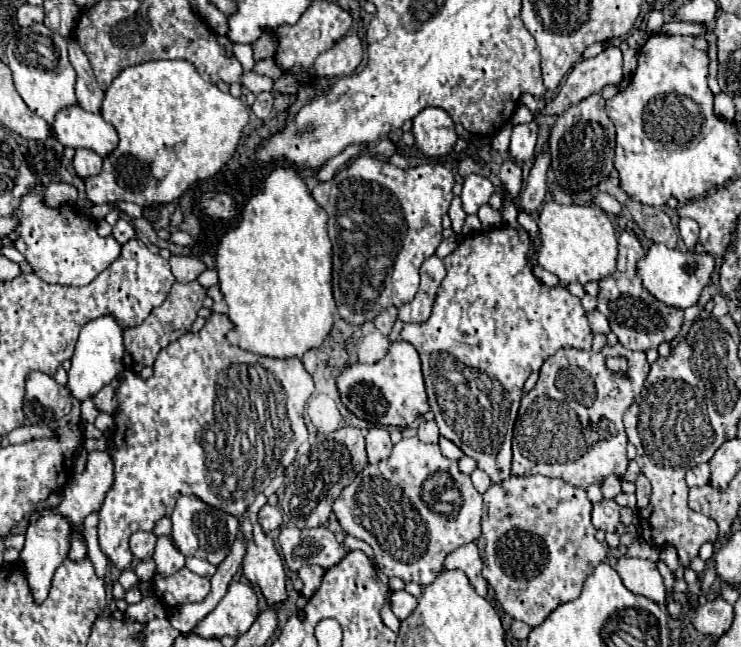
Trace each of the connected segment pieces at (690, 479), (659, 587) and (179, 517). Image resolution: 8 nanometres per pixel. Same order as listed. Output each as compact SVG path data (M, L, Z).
M702 463L696 469L690 469L686 473L686 483L688 483L688 487L708 485L710 483L710 465L708 463Z
M618 557L614 569L618 571L622 583L626 589L630 589L636 595L644 595L652 599L658 605L666 603L666 593L664 593L664 583L662 575L656 569L654 561L648 559L638 559L638 557Z
M184 495L176 501L176 507L172 511L172 541L186 557L192 555L206 559L212 565L218 565L228 555L228 549L232 547L236 537L238 537L238 519L234 515L228 515L204 503L196 495Z

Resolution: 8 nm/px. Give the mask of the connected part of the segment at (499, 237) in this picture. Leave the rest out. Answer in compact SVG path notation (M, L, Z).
M504 225L504 227L492 229L492 231L480 231L476 235L464 237L460 241L460 245L458 245L458 249L444 259L446 277L444 277L444 281L442 281L442 285L438 289L430 319L426 323L406 323L402 333L400 333L400 339L412 343L414 349L418 351L420 359L422 359L426 395L428 395L430 411L434 413L434 421L436 421L436 425L440 429L440 435L450 439L456 447L460 447L464 451L464 455L472 457L478 463L478 469L482 469L492 479L492 483L502 483L512 473L512 429L514 429L516 413L518 413L518 407L520 407L520 399L524 395L524 383L530 377L530 373L538 371L542 367L542 363L550 355L554 355L558 349L568 349L568 347L570 349L590 349L590 345L592 345L592 331L588 327L586 311L582 309L580 299L570 295L564 285L558 285L556 289L550 289L544 283L540 283L534 277L532 269L526 265L526 251L528 251L528 233L524 229L516 231L516 229Z

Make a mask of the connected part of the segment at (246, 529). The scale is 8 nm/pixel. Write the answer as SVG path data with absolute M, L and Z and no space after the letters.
M260 493L240 521L240 535L246 541L246 555L244 555L244 561L242 561L242 571L254 585L260 587L260 591L264 593L264 597L268 599L270 605L278 605L286 599L286 573L284 573L282 557L274 547L274 541L262 531L262 527L258 523L258 511L264 505L266 505L266 495Z

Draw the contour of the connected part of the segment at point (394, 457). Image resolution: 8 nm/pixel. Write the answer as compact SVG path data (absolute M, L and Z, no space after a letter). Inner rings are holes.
M412 437L396 443L388 461L368 465L364 471L360 471L356 479L334 501L334 515L348 535L366 541L374 549L378 567L388 577L400 577L404 583L414 581L420 587L426 587L442 569L448 553L480 537L482 495L474 489L470 477L458 471L456 461L440 453L438 445L428 445L422 443L418 437ZM396 485L404 495L400 499L396 499ZM406 501L410 501L416 517L408 519Z

